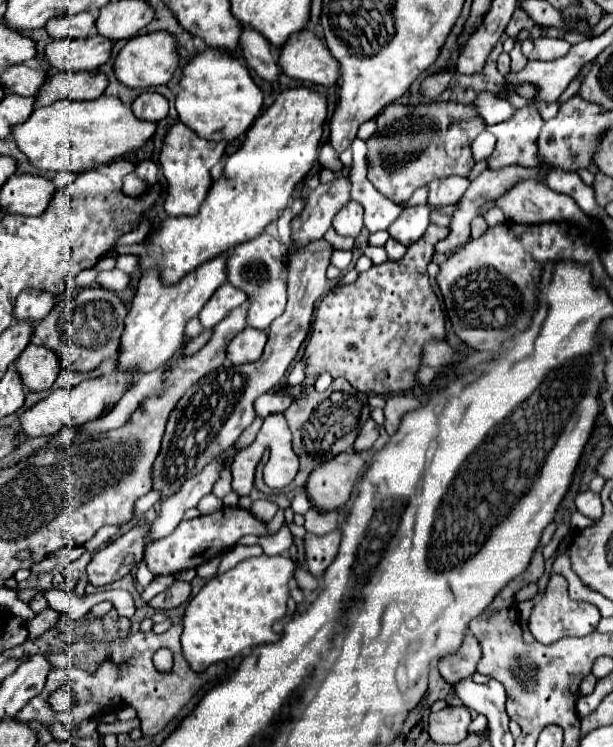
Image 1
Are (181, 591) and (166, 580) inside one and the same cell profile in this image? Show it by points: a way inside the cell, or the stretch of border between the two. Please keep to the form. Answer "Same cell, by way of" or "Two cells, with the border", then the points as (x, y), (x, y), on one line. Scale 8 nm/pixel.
Two cells, with the border (148, 604), (152, 599), (154, 599), (154, 597), (156, 597), (156, 595), (163, 593), (164, 591), (166, 591), (166, 589), (169, 589), (177, 581)

